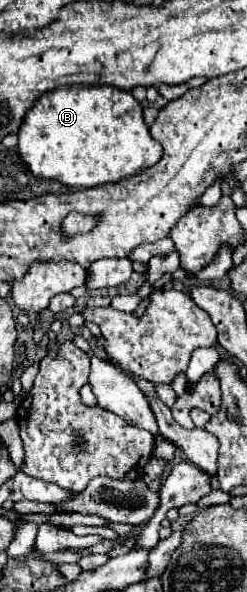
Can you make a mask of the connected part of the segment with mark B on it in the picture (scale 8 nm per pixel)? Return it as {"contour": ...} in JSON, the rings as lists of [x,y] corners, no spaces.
{"contour":[[[72,85],[46,91],[32,109],[24,115],[18,129],[18,155],[28,169],[40,179],[60,181],[68,187],[88,189],[106,183],[116,183],[124,177],[138,175],[152,167],[162,157],[162,147],[156,143],[142,119],[142,107],[130,91],[122,91],[110,85]]]}

